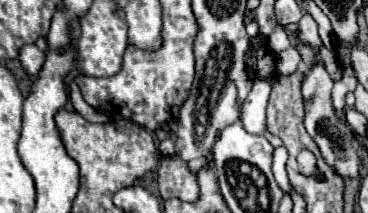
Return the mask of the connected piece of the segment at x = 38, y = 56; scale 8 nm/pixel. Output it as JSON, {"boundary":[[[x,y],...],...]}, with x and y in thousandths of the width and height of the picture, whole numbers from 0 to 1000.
{"boundary":[[[92,202],[65,211],[54,230],[54,258],[49,268],[54,268],[54,296],[60,296],[60,315],[65,315],[65,333],[76,352],[98,352],[109,333],[114,296],[120,296],[120,239],[109,239]]]}

